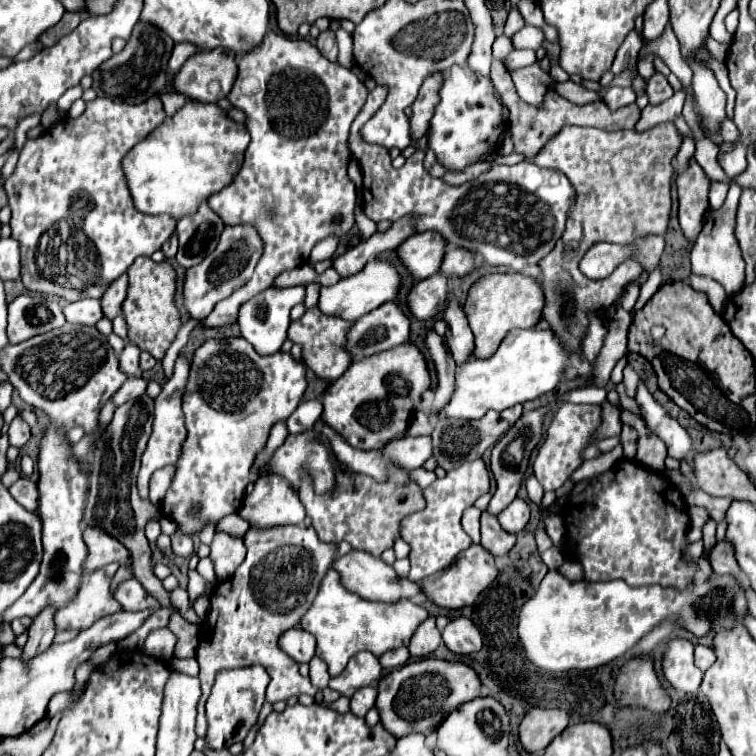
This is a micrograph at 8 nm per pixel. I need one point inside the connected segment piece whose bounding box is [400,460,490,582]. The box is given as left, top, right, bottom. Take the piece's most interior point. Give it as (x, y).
(435, 536)

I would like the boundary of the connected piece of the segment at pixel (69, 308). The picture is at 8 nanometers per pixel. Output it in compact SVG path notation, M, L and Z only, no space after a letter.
M86 298L86 300L66 304L64 306L64 316L66 316L66 322L94 326L104 314L102 314L102 308L100 308L100 300Z

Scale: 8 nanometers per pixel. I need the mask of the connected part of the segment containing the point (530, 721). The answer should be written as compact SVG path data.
M532 708L520 724L520 742L528 752L544 750L570 724L570 714L560 708Z

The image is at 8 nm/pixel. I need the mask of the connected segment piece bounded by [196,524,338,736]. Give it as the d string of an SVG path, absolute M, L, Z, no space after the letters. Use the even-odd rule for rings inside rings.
M276 526L268 530L250 528L244 538L252 538L252 548L238 570L224 582L220 582L210 596L210 612L204 620L204 632L196 658L200 664L202 698L198 702L196 734L206 734L204 704L214 684L214 676L222 668L240 668L260 664L270 674L266 692L268 702L288 702L300 694L314 696L318 690L298 672L298 664L282 652L278 646L280 634L300 624L300 616L312 606L320 580L332 568L332 560L338 556L336 544L322 542L316 530L310 526Z

